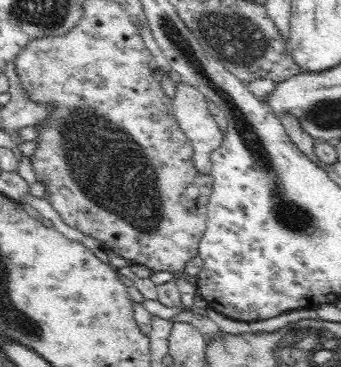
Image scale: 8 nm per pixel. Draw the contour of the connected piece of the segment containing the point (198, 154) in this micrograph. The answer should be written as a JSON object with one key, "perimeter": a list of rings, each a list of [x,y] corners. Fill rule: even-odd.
{"perimeter":[[[177,80],[171,112],[192,147],[192,163],[199,173],[209,173],[207,153],[222,137],[220,125],[213,121],[205,105],[205,97],[193,85]]]}

